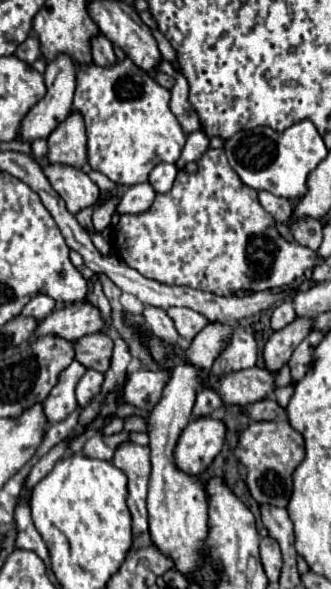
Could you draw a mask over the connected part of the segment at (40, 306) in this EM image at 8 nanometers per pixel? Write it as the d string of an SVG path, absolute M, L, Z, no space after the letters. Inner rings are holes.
M35 295L23 309L23 315L25 317L33 317L33 319L45 319L53 309L55 309L55 301L47 295Z

